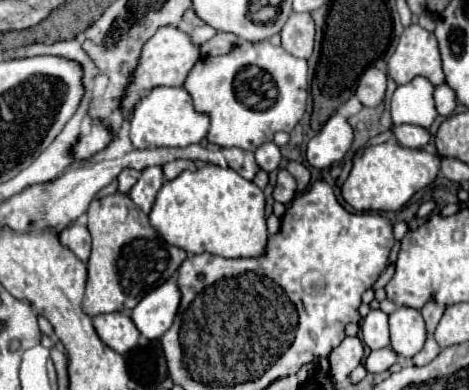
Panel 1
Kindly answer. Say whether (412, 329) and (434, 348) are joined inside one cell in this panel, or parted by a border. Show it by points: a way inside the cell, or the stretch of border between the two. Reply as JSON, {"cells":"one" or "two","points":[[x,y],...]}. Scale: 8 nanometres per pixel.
{"cells":"two","points":[[408,361],[411,358],[413,358],[415,354],[418,354],[423,349],[427,336]]}

